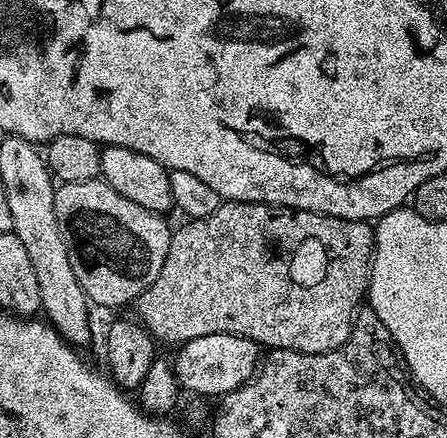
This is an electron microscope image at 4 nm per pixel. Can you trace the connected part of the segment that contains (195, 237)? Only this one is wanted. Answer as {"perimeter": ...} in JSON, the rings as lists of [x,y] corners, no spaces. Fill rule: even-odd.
{"perimeter":[[[232,200],[224,202],[212,214],[208,214],[208,218],[196,218],[195,220],[187,219],[186,224],[182,224],[179,228],[175,227],[170,234],[170,245],[168,246],[168,258],[164,258],[164,266],[160,270],[160,274],[156,278],[156,282],[152,282],[152,286],[148,286],[148,290],[144,290],[144,294],[140,294],[136,301],[137,319],[150,331],[150,335],[155,341],[166,344],[174,344],[173,346],[181,346],[187,344],[192,338],[204,338],[204,334],[236,334],[243,336],[249,340],[254,340],[266,350],[282,348],[286,352],[303,352],[304,354],[324,354],[328,350],[336,350],[340,346],[346,344],[346,340],[350,336],[350,331],[354,328],[354,317],[363,303],[364,297],[368,292],[370,282],[370,266],[374,259],[374,230],[373,227],[365,220],[345,220],[339,216],[321,216],[319,212],[309,212],[308,210],[300,210],[299,208],[281,208],[279,204],[249,204],[246,200]]]}

